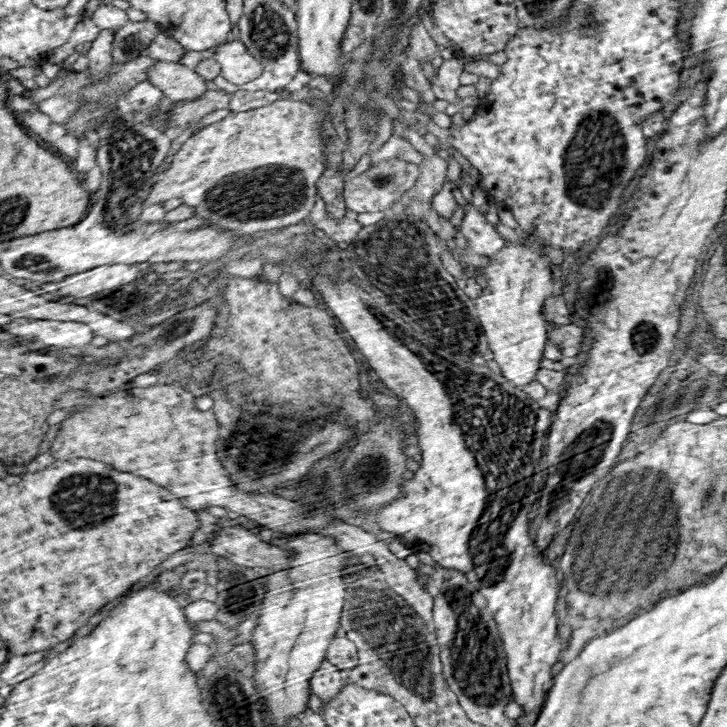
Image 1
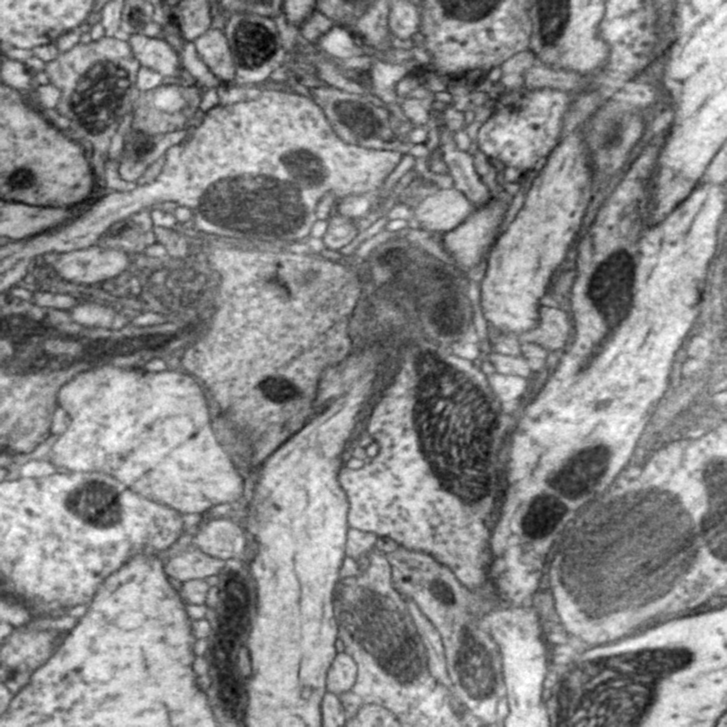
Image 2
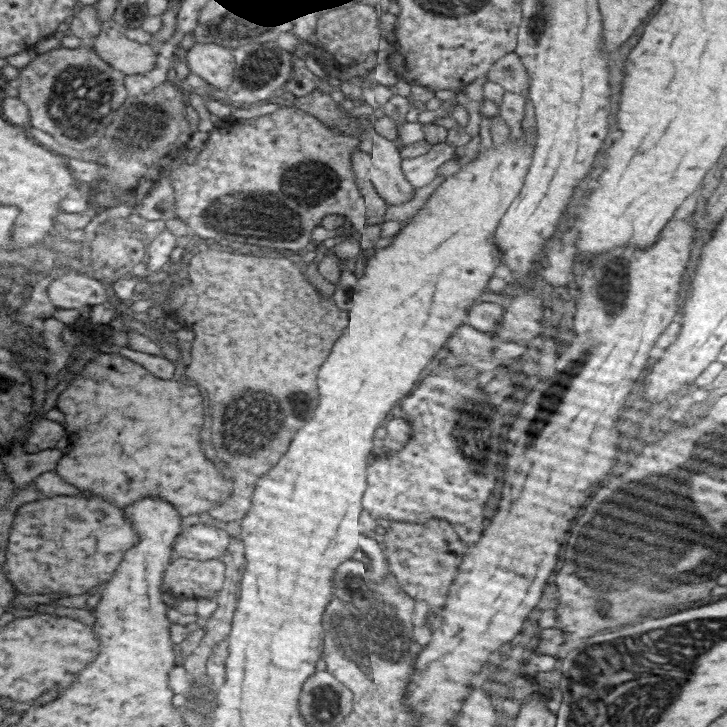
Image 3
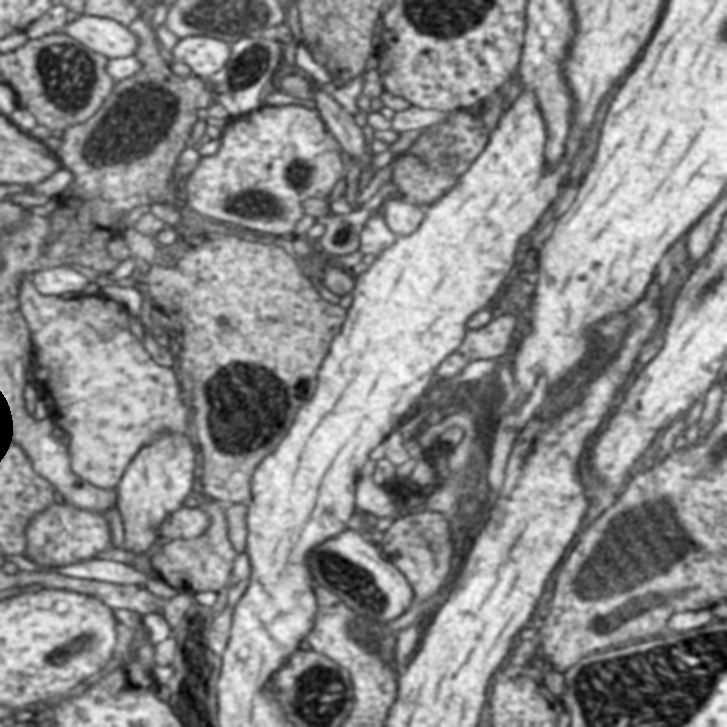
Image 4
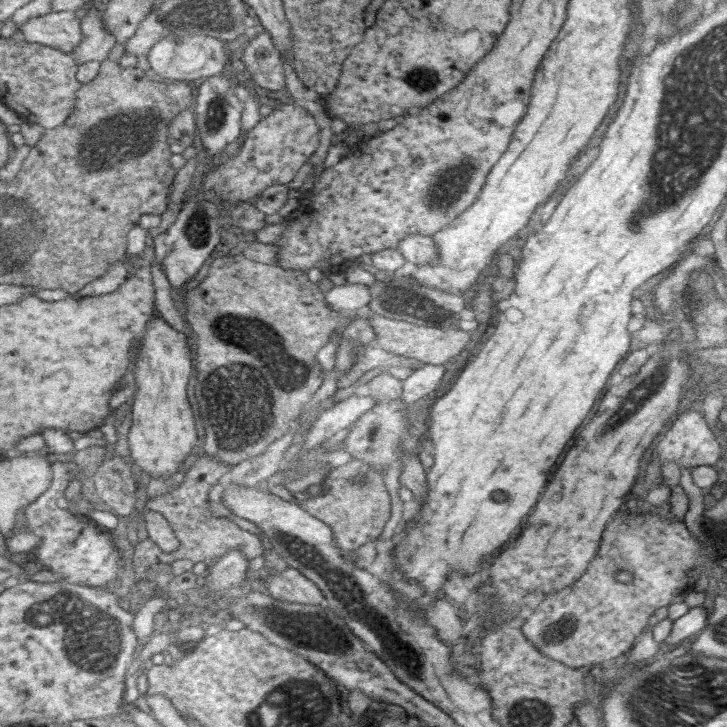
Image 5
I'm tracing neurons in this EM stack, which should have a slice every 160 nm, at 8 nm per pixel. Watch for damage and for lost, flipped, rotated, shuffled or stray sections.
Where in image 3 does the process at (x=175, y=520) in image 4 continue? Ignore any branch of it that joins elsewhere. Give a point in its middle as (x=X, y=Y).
(x=202, y=542)

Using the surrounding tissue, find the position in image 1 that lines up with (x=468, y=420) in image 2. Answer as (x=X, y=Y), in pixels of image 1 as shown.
(x=501, y=419)

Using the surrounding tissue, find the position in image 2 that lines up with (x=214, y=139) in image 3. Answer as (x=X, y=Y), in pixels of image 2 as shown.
(x=210, y=128)

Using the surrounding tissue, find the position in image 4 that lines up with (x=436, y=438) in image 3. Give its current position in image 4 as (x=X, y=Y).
(x=436, y=452)

